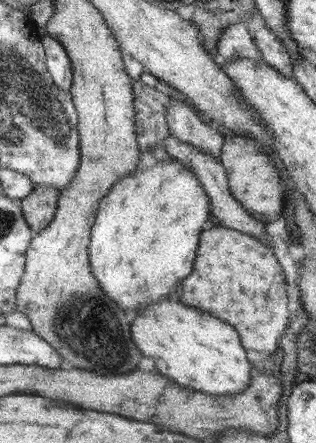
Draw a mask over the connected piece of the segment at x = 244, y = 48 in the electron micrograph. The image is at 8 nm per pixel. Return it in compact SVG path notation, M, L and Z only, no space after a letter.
M239 20L229 24L220 35L217 46L217 57L222 61L231 61L238 57L254 59L256 62L262 58L257 41L251 35L248 21Z

